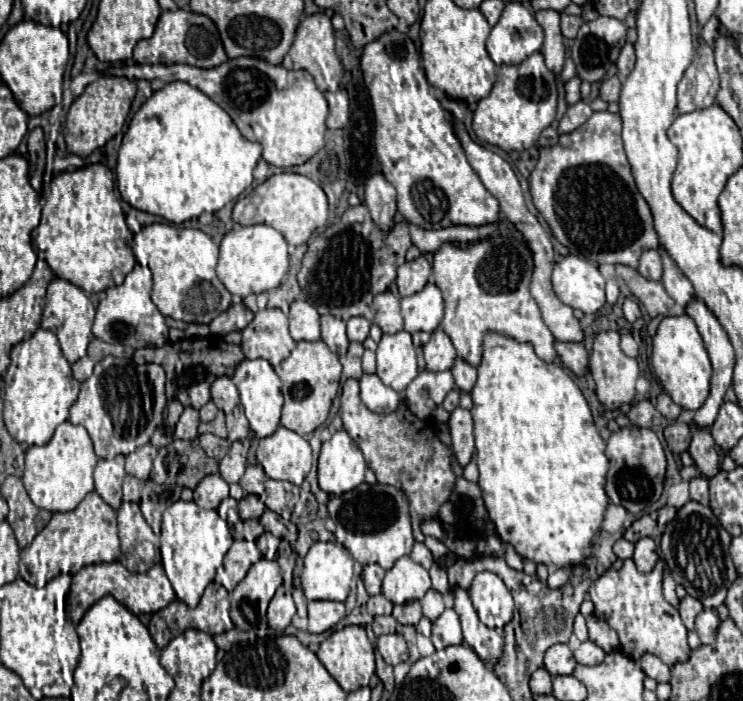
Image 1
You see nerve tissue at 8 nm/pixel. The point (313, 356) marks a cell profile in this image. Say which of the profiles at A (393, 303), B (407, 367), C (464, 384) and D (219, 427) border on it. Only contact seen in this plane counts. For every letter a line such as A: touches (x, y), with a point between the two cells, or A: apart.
A: apart
B: apart
C: apart
D: apart

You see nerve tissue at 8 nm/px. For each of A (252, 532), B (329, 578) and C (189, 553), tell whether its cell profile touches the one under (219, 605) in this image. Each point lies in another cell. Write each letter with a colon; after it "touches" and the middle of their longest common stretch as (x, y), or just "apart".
A: apart
B: apart
C: touches (201, 596)

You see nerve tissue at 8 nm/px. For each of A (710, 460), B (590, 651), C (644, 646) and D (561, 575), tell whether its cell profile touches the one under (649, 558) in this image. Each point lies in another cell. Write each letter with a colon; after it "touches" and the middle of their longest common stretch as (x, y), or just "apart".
A: apart
B: apart
C: touches (644, 572)
D: apart

